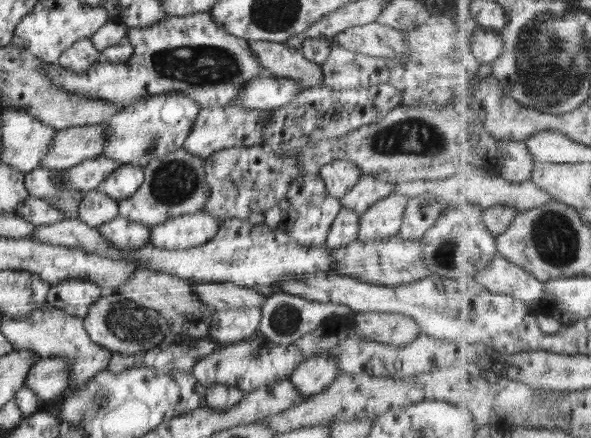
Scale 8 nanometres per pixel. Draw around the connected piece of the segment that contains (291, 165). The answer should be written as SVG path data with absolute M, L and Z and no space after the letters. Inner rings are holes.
M259 144L251 147L221 148L204 159L207 200L201 212L209 212L221 225L225 220L241 220L252 228L264 225L263 217L283 200L287 189L300 173L300 165L291 156L277 156Z

